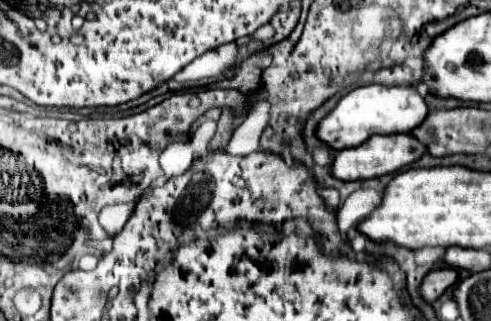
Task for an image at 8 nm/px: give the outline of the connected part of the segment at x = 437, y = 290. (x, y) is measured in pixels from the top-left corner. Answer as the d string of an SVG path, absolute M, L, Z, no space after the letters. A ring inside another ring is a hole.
M442 268L442 270L432 270L424 276L420 288L418 288L418 294L422 296L422 300L426 302L434 302L442 296L442 292L452 286L458 278L458 272L456 270L450 270L450 268Z

